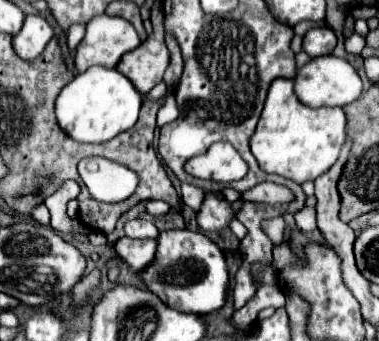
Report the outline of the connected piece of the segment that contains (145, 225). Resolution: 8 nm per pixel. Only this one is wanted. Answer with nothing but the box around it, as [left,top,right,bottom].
[124,220,158,238]

